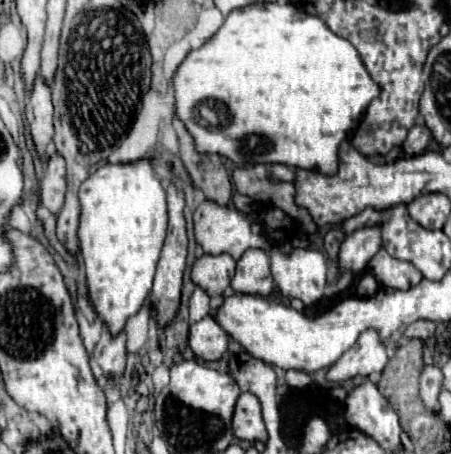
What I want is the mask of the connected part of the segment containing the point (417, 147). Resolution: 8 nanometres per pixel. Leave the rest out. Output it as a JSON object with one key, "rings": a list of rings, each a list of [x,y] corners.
{"rings":[[[416,124],[414,128],[408,130],[408,136],[406,136],[402,148],[404,148],[404,152],[408,156],[418,156],[418,154],[422,154],[426,150],[428,142],[430,142],[428,128],[424,124]]]}

